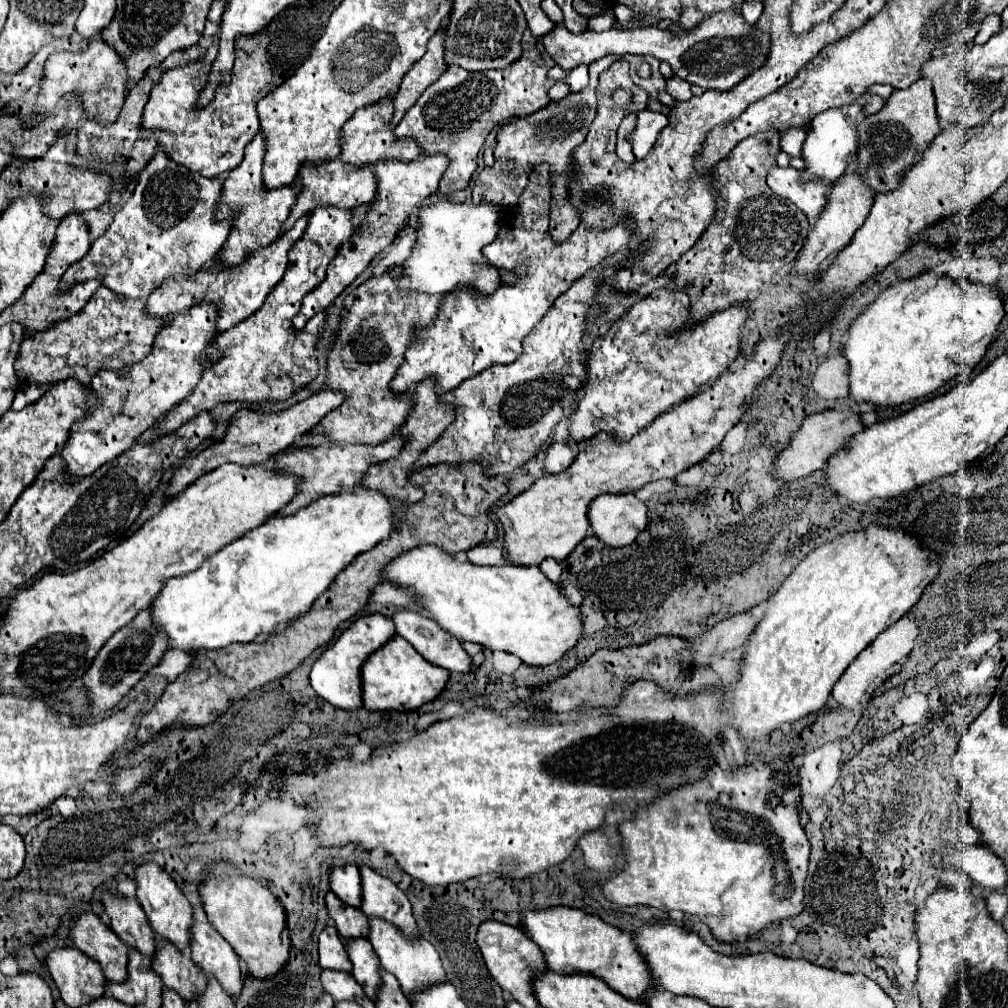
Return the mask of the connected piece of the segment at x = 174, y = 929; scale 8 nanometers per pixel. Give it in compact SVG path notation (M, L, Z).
M144 863L138 865L134 871L136 877L136 899L146 911L146 917L154 929L156 935L162 939L174 943L178 949L184 949L188 945L188 925L192 925L192 907L188 899L182 895L174 879L156 863Z

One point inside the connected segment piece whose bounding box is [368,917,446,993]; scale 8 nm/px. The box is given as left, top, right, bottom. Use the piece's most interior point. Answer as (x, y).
(412, 959)

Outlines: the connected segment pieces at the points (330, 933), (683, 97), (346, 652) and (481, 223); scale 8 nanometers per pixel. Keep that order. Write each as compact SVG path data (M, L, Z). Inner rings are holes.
M326 925L324 931L320 933L318 953L320 953L320 967L322 969L336 969L336 971L346 971L346 973L352 971L352 963L344 951L338 931L332 925Z
M670 77L668 79L668 93L674 97L674 99L678 99L678 101L688 101L688 99L692 99L692 89L690 89L692 85L688 83L688 81L684 81L684 79L680 79L680 77Z
M374 613L374 615L362 615L356 619L312 665L310 671L310 683L312 689L330 705L338 709L360 709L362 707L362 685L360 685L360 667L368 659L370 653L380 649L386 641L390 641L396 635L396 629L392 629L392 621L388 617Z
M442 199L436 201L432 205L424 205L420 209L418 221L418 243L412 249L412 255L402 263L404 265L404 277L398 281L398 285L402 289L416 289L420 293L448 293L448 291L456 291L464 285L472 285L474 289L480 289L482 293L494 293L496 287L500 285L500 275L498 269L494 265L488 263L488 259L482 255L482 247L492 243L502 227L500 223L500 209L492 203L472 203L472 201L452 201L452 199Z

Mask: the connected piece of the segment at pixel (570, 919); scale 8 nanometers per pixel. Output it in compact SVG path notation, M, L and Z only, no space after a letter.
M548 907L548 909L526 909L520 915L520 927L530 933L528 937L542 949L546 965L554 973L588 973L604 983L610 989L624 995L626 999L640 1001L648 987L652 987L650 973L644 965L644 959L638 955L632 935L622 933L620 929L604 923L596 915L588 915L574 907Z

